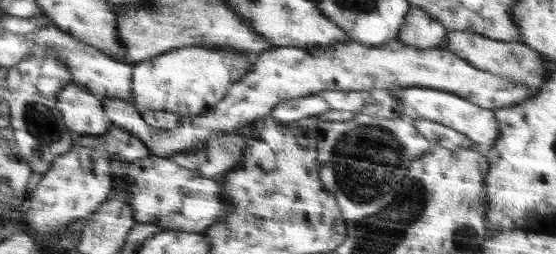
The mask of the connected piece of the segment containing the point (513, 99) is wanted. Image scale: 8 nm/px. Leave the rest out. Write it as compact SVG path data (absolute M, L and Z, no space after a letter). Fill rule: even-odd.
M349 38L346 43L337 43L331 45L331 48L277 46L253 53L250 59L254 63L252 71L239 82L232 83L228 93L212 111L195 117L185 116L180 125L171 130L149 127L134 105L121 99L105 99L102 106L112 124L144 141L150 154L170 157L175 153L202 149L208 143L209 136L229 134L237 127L244 127L261 117L269 117L281 100L308 97L321 91L369 91L418 86L444 90L493 111L514 107L539 95L536 89L530 89L521 82L477 69L441 46L422 50L401 42L399 38L378 46L363 45Z

